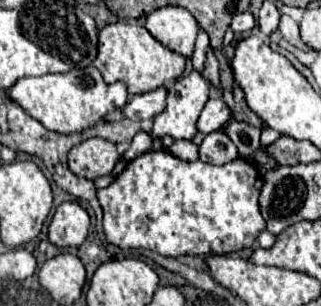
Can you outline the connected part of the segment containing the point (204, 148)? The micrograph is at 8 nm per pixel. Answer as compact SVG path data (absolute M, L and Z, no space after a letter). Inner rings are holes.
M220 131L208 133L204 141L198 145L198 151L200 151L200 161L212 163L212 165L224 165L238 157L236 145Z

